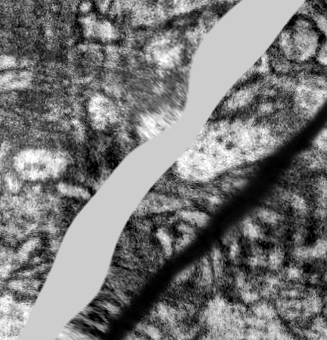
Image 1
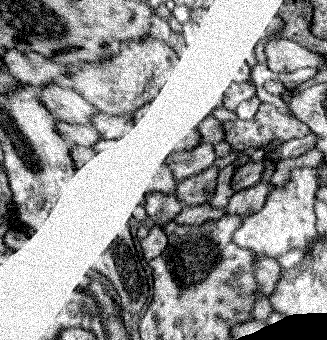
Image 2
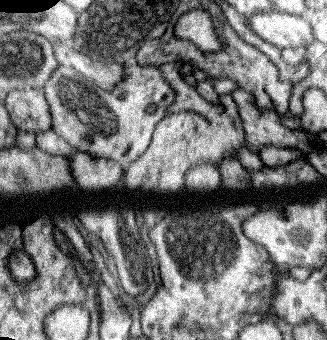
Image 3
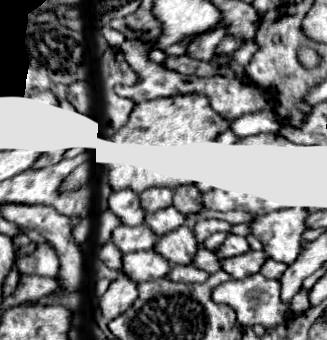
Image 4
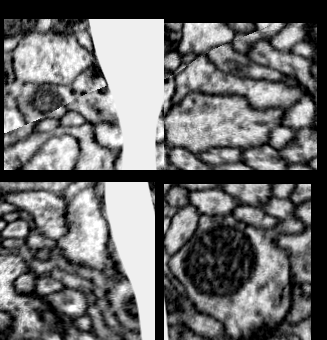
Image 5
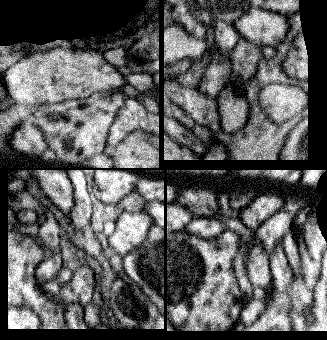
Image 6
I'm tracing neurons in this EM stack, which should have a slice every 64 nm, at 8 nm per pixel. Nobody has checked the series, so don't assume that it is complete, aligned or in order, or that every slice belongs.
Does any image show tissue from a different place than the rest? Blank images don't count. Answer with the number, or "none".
1

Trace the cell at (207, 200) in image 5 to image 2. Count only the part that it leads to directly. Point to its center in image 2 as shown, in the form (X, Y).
(163, 209)

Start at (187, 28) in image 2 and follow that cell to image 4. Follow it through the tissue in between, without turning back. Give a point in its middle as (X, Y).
(203, 49)

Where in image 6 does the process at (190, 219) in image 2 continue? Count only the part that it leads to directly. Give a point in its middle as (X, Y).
(209, 229)

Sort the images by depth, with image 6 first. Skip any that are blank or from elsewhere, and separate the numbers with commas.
6, 5, 4, 3, 2

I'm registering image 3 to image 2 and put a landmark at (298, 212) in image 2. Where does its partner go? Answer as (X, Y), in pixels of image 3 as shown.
(314, 227)

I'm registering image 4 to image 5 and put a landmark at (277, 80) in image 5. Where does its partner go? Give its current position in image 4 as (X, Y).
(235, 79)

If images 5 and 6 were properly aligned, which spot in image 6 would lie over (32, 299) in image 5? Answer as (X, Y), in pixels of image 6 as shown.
(50, 297)

